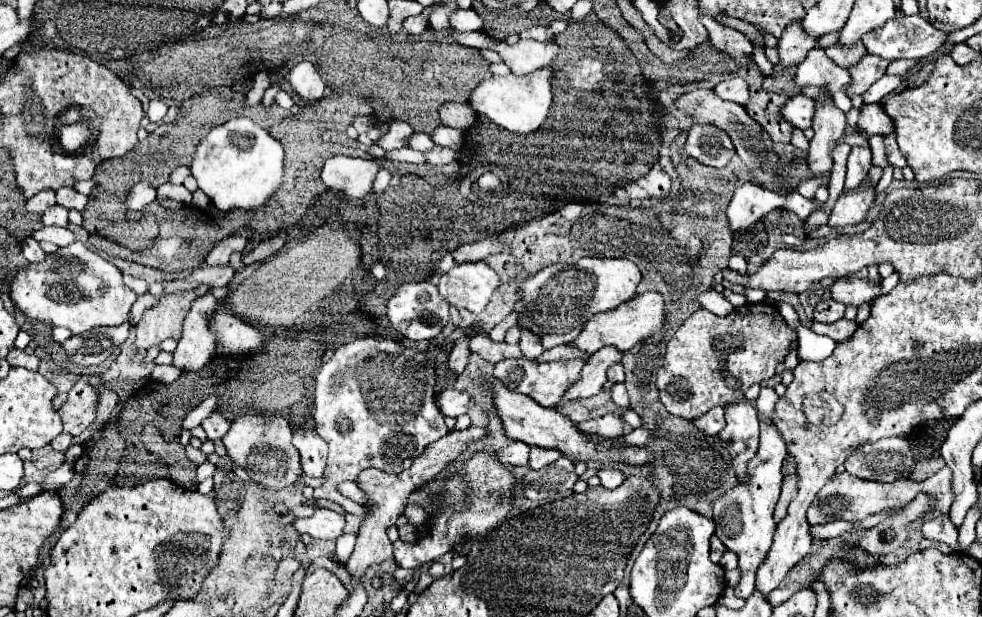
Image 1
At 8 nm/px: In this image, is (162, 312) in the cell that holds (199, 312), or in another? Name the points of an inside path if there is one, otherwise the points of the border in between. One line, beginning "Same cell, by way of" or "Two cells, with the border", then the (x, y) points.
Two cells, with the border (178, 341), (180, 341), (180, 338), (182, 337), (183, 323), (185, 322), (186, 316), (188, 315), (192, 303), (198, 297), (206, 294), (209, 291)

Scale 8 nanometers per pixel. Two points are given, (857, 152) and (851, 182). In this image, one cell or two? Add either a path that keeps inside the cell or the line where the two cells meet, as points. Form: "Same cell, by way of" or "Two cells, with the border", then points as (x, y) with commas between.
Same cell, by way of (854, 167)

